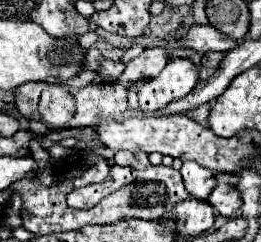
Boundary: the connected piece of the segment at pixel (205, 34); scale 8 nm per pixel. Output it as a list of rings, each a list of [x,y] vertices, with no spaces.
[[[193,26],[191,30],[187,30],[187,34],[183,34],[179,38],[179,42],[187,48],[193,48],[201,54],[215,50],[215,52],[227,52],[233,50],[235,46],[239,46],[241,40],[233,40],[233,38],[225,38],[225,34],[219,34],[219,30],[215,30],[213,26]]]

